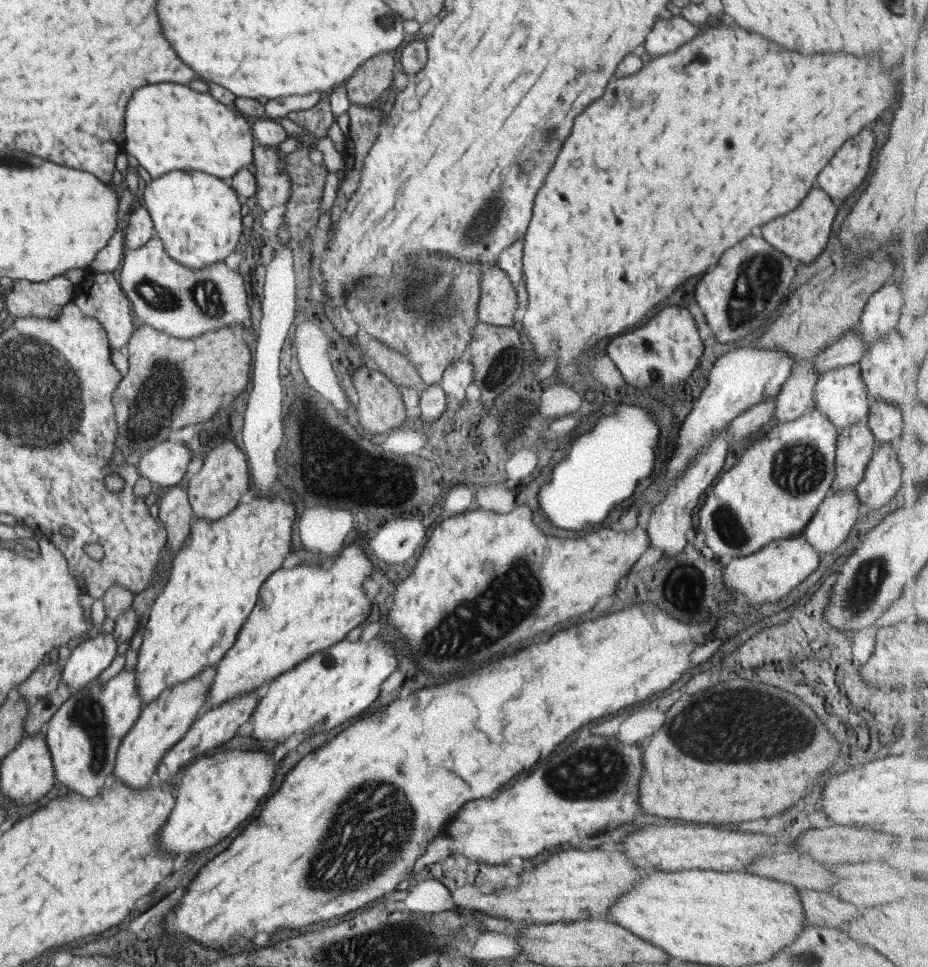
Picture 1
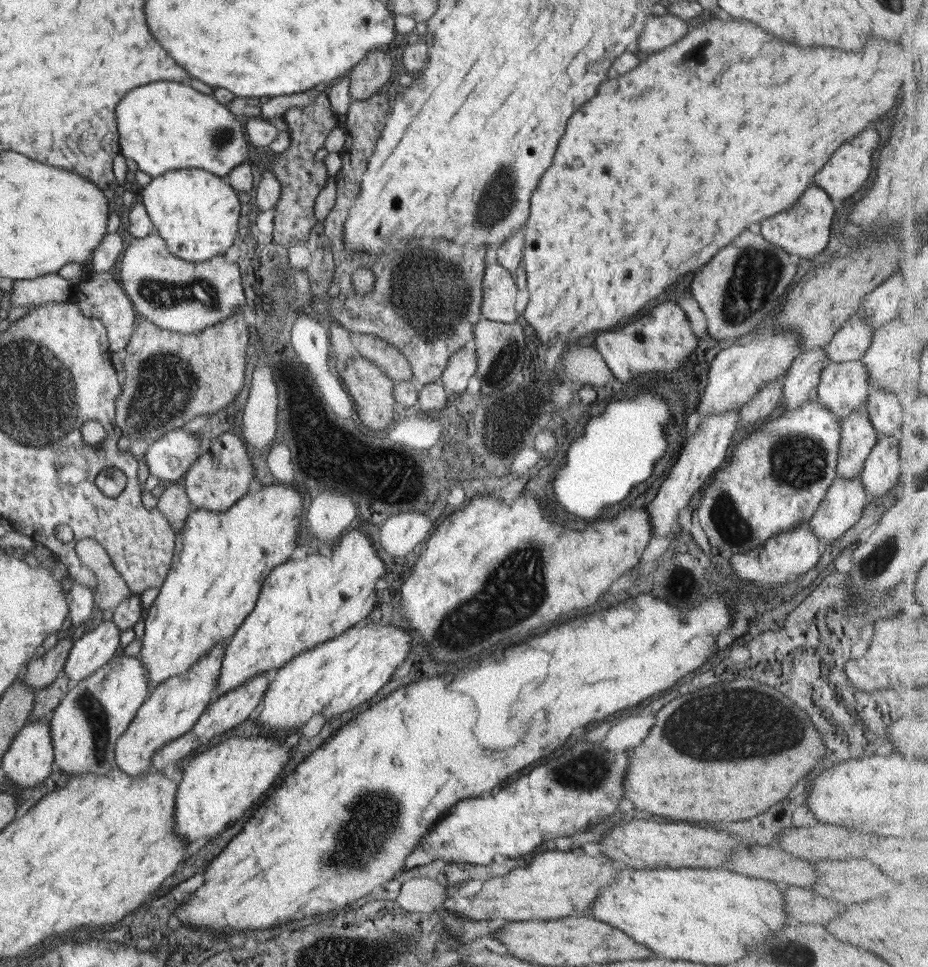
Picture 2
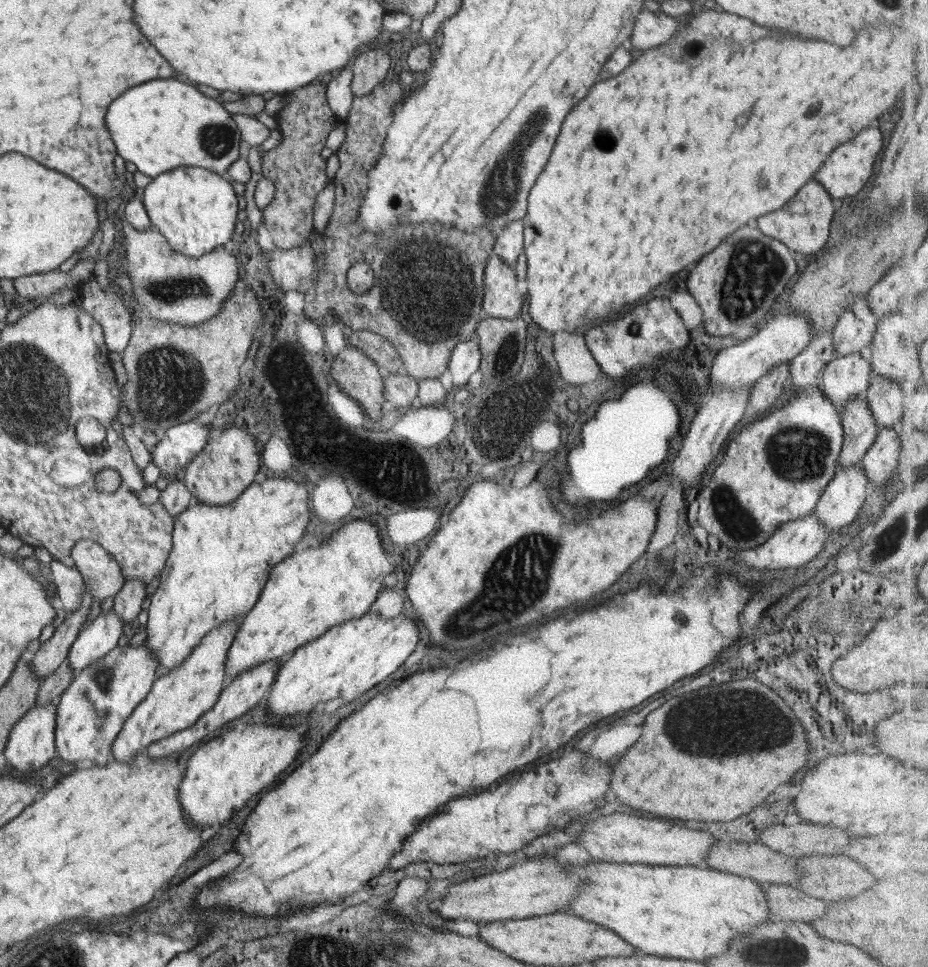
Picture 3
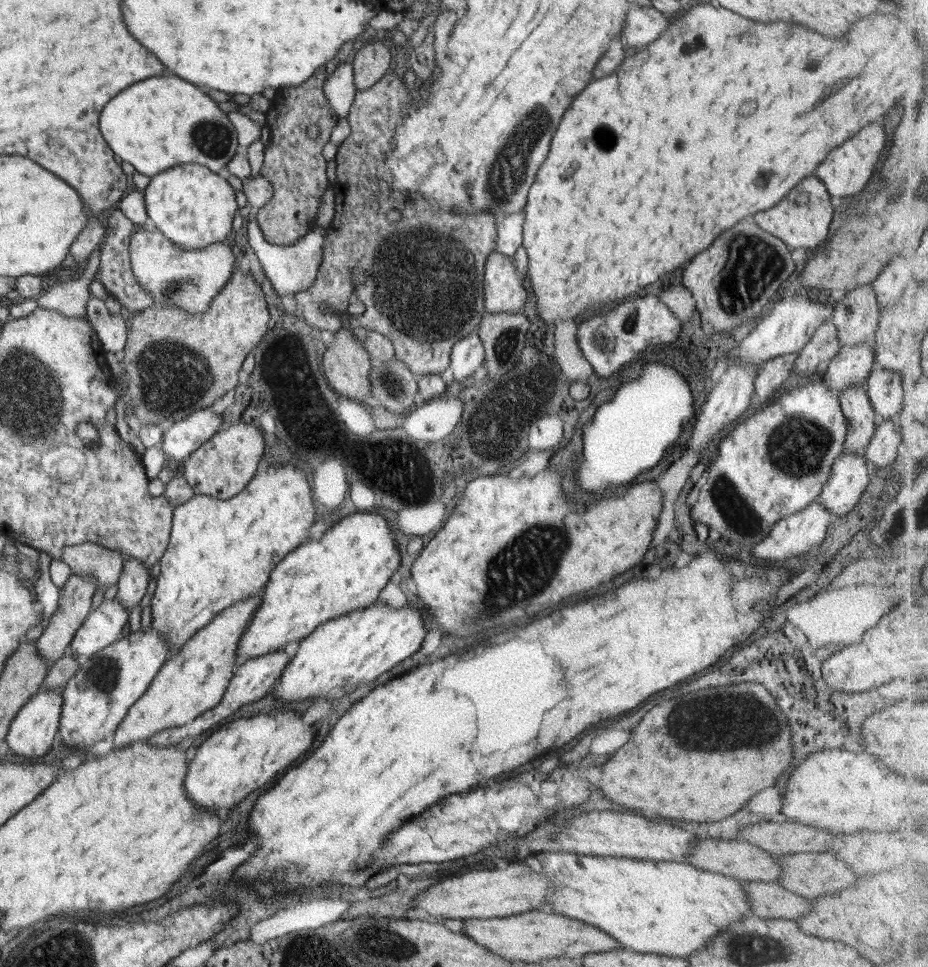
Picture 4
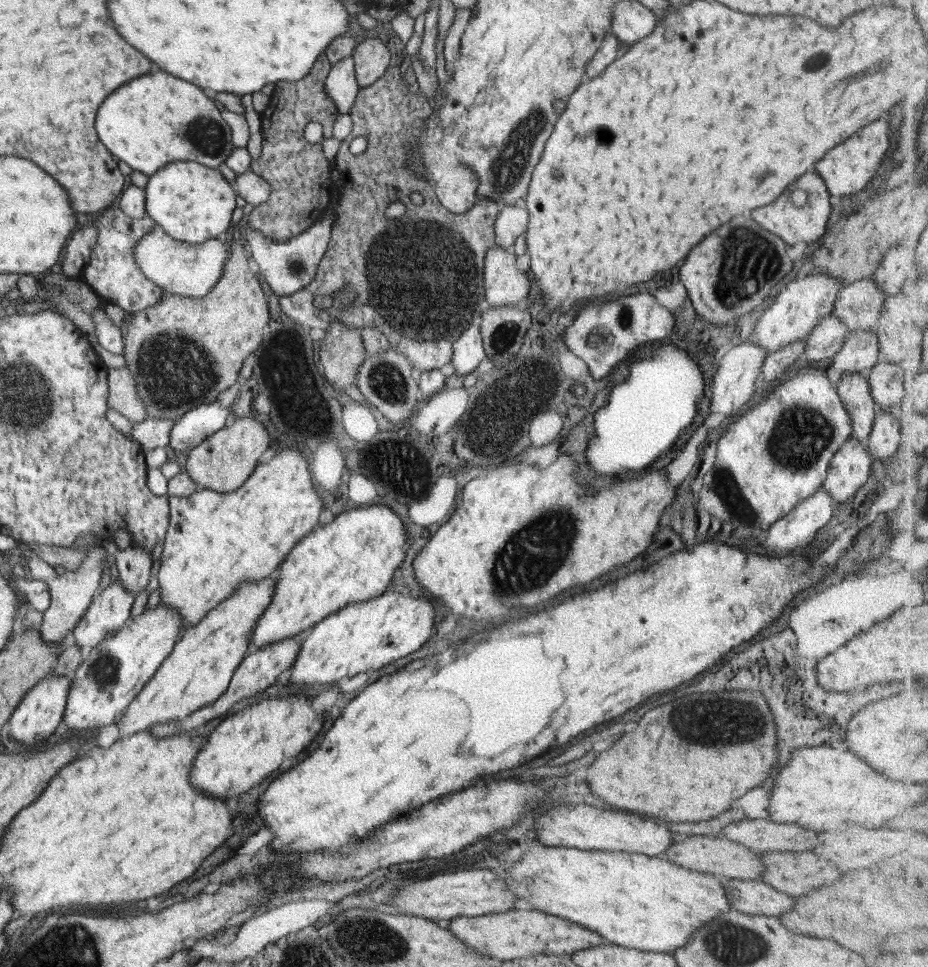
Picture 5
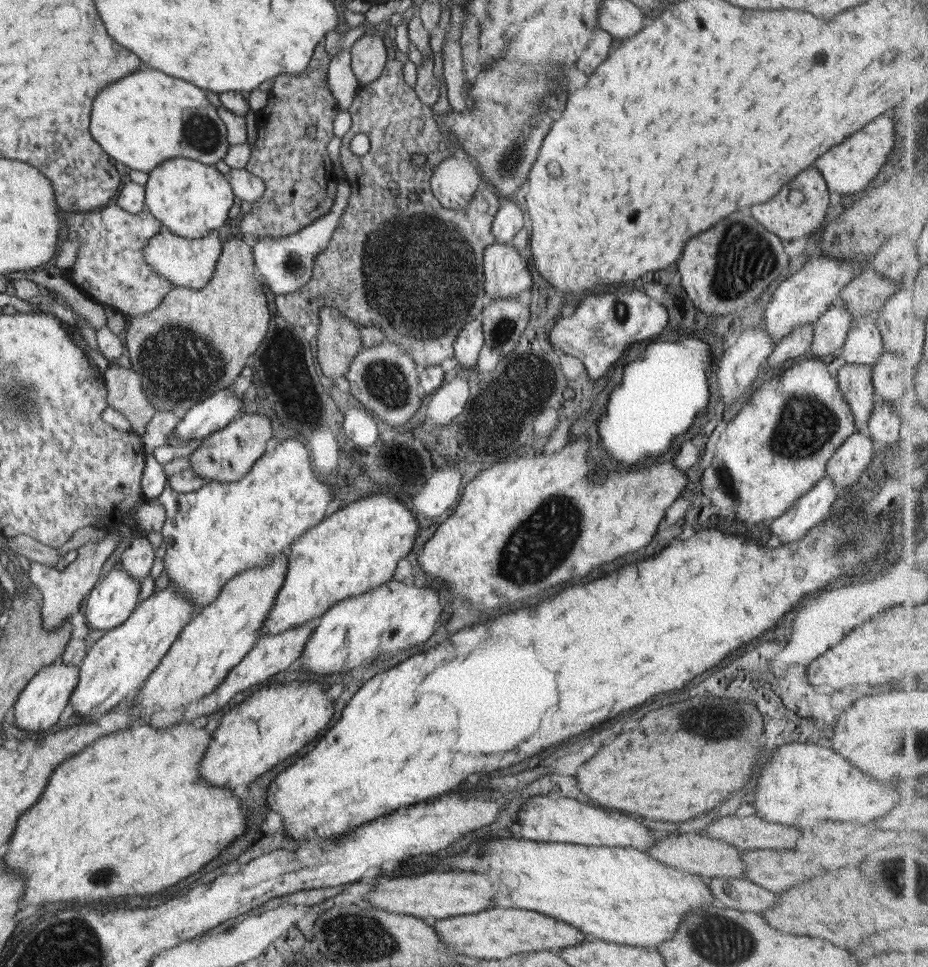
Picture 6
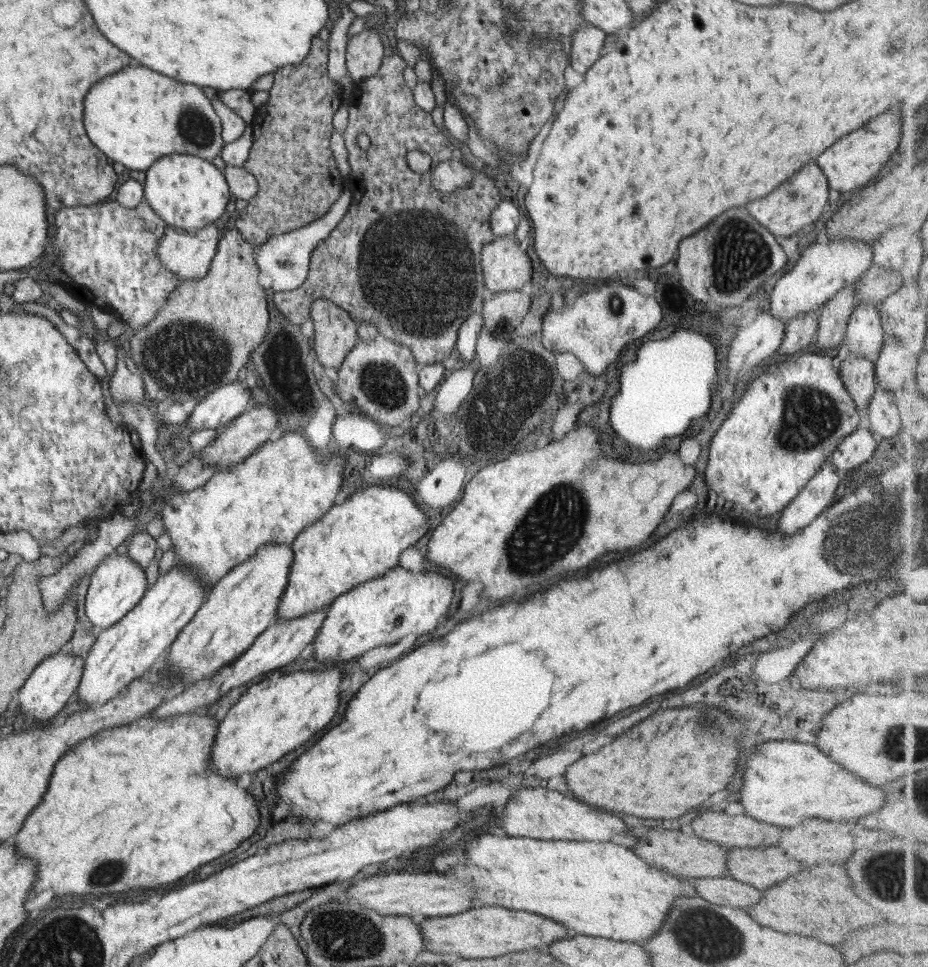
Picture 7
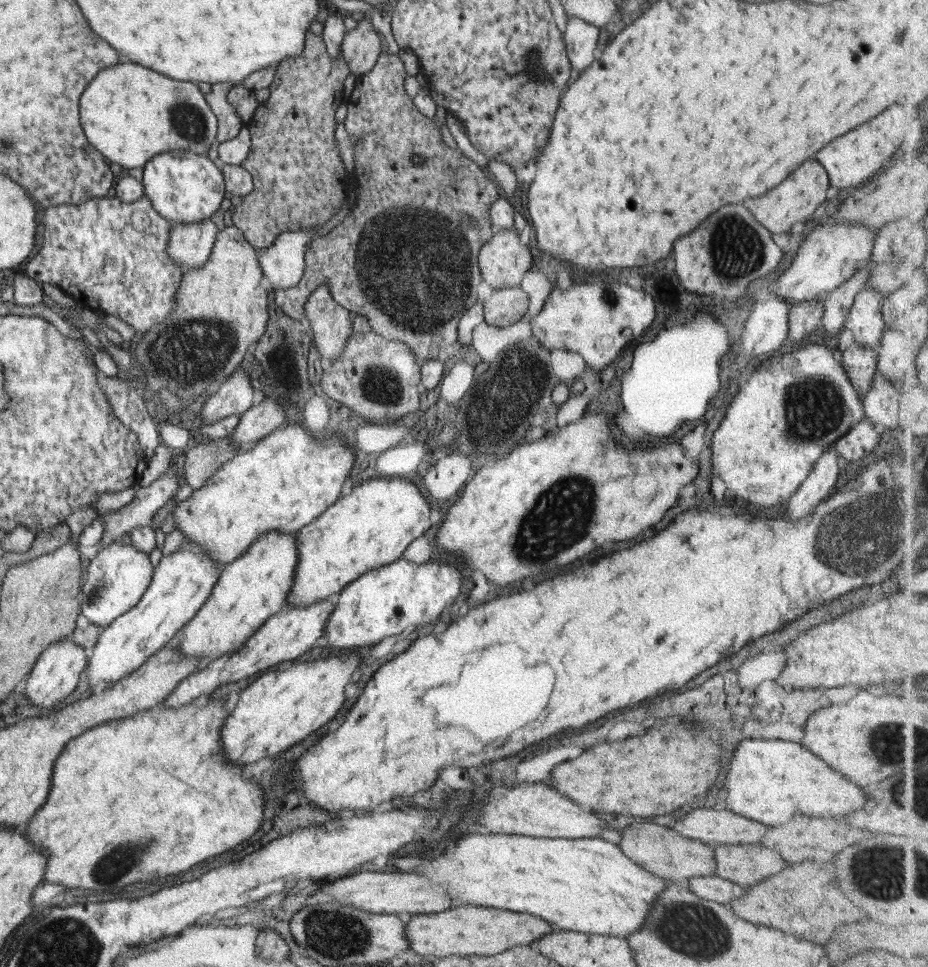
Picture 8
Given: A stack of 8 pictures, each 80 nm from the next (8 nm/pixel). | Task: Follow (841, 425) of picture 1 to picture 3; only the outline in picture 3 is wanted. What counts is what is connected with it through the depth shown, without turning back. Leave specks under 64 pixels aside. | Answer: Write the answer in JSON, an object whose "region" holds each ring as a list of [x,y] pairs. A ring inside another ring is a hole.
{"region":[[[866,353],[835,356],[824,366],[817,388],[841,412],[851,398],[866,394],[871,377],[871,362]]]}

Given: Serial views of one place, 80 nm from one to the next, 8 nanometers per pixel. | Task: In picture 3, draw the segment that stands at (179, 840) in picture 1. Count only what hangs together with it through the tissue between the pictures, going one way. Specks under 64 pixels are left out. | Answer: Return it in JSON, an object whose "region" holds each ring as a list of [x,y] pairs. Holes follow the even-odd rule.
{"region":[[[260,723],[252,727],[232,727],[204,743],[186,764],[179,786],[179,803],[185,820],[197,826],[224,824],[232,814],[242,810],[252,796],[276,782],[276,776],[282,774],[306,746],[303,739],[304,736],[296,733],[296,728]]]}

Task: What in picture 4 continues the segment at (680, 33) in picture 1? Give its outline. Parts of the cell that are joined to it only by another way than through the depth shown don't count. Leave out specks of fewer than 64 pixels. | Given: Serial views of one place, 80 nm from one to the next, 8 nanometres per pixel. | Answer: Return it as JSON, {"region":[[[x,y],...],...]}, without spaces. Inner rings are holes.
{"region":[[[633,4],[627,12],[621,36],[626,38],[629,46],[644,47],[654,42],[669,28],[671,21],[658,9]]]}

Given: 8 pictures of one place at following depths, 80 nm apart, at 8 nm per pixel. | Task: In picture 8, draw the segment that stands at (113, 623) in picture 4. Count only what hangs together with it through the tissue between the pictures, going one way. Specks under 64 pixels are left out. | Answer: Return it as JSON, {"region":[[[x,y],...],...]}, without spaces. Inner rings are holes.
{"region":[[[117,539],[98,551],[96,557],[90,560],[87,570],[87,580],[80,590],[81,614],[90,623],[107,626],[138,605],[149,588],[154,568],[150,564],[149,553],[140,552],[130,544],[124,545],[121,539]]]}

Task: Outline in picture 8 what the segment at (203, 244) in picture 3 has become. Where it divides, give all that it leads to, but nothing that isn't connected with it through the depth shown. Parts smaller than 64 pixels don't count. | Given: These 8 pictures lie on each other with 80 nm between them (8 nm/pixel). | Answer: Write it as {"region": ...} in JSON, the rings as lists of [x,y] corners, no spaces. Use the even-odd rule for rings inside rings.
{"region":[[[171,150],[150,159],[144,165],[142,184],[154,210],[174,224],[210,219],[220,208],[227,192],[220,166],[208,156],[194,154],[189,150]]]}

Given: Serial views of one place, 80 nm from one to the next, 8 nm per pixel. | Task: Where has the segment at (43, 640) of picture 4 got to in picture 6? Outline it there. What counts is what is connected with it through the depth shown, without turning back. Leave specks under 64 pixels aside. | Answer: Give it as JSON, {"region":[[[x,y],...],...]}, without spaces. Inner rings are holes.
{"region":[[[116,525],[110,526],[107,529],[107,535],[102,540],[89,542],[78,548],[76,550],[76,559],[68,564],[62,572],[38,561],[30,563],[30,583],[34,583],[43,596],[44,604],[41,607],[41,618],[45,630],[54,630],[57,626],[65,624],[73,614],[80,611],[80,605],[84,602],[84,598],[86,598],[86,595],[90,595],[90,591],[94,589],[94,584],[98,582],[98,578],[101,576],[104,562],[110,558],[111,552],[114,552],[119,544],[118,533],[116,531],[111,533],[111,530],[115,529],[115,527]]]}

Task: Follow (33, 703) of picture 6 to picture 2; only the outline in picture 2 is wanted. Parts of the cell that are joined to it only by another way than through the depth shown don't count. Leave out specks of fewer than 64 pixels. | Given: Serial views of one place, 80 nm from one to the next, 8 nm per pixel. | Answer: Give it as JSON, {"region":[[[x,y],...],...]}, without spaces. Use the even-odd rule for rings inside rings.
{"region":[[[44,716],[38,718],[38,721],[32,721],[19,730],[15,740],[11,743],[11,748],[5,754],[2,770],[5,770],[6,778],[12,784],[18,784],[18,788],[34,788],[40,786],[52,772],[52,734],[50,734],[50,718]]]}

